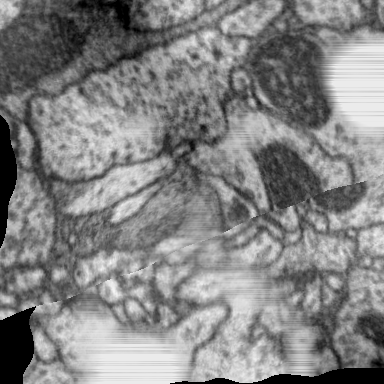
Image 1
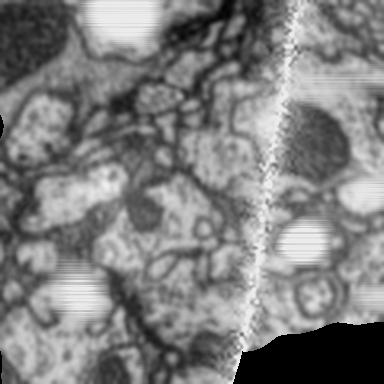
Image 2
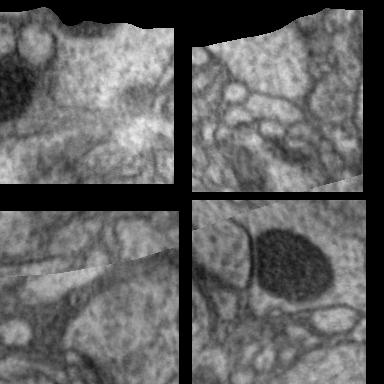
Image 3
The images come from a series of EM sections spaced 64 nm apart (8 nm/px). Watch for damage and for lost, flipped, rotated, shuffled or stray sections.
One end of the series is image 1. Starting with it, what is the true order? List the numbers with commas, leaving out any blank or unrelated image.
1, 3, 2

